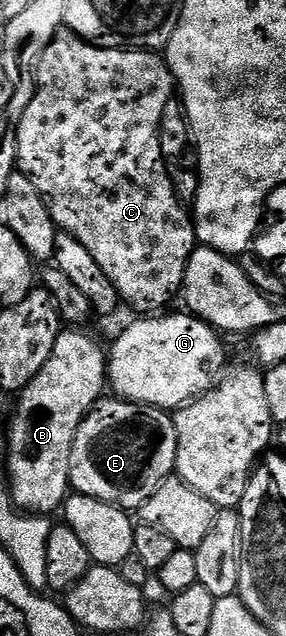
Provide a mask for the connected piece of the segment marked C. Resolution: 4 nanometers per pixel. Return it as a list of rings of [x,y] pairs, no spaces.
[[[62,32],[44,52],[36,78],[41,85],[35,89],[34,95],[26,104],[26,109],[17,119],[17,122],[19,121],[18,127],[16,127],[18,135],[17,169],[24,176],[28,176],[28,180],[32,180],[32,184],[36,184],[36,188],[42,199],[45,200],[47,208],[50,209],[52,220],[57,224],[59,231],[80,240],[80,244],[84,244],[84,248],[88,248],[88,252],[92,252],[96,264],[100,264],[100,268],[104,268],[104,273],[116,288],[119,299],[125,305],[127,302],[132,309],[139,310],[137,313],[142,316],[150,316],[161,311],[158,309],[168,305],[170,297],[173,294],[175,297],[181,291],[184,272],[188,268],[188,260],[196,249],[194,220],[191,211],[187,207],[186,210],[182,207],[182,202],[178,199],[177,192],[174,191],[174,182],[170,179],[169,172],[166,171],[168,162],[162,157],[162,149],[160,148],[164,104],[172,101],[176,94],[176,83],[170,66],[165,57],[158,52],[113,50],[107,46],[95,46],[93,42],[87,42],[85,38],[73,32]]]

